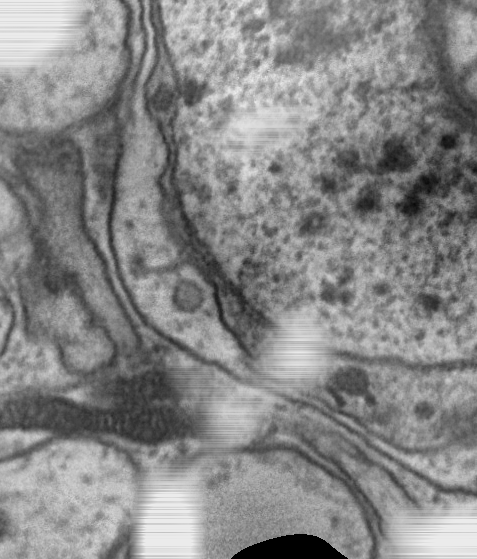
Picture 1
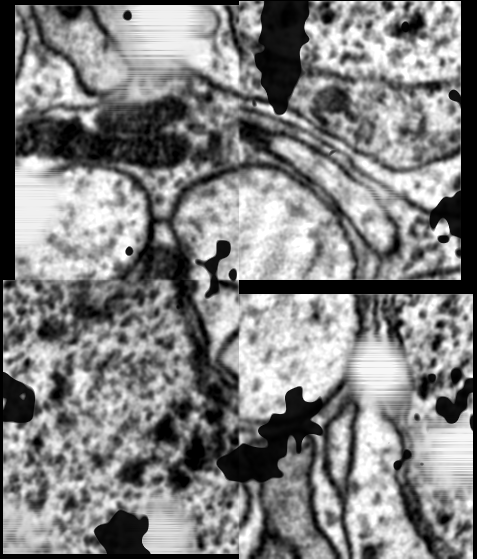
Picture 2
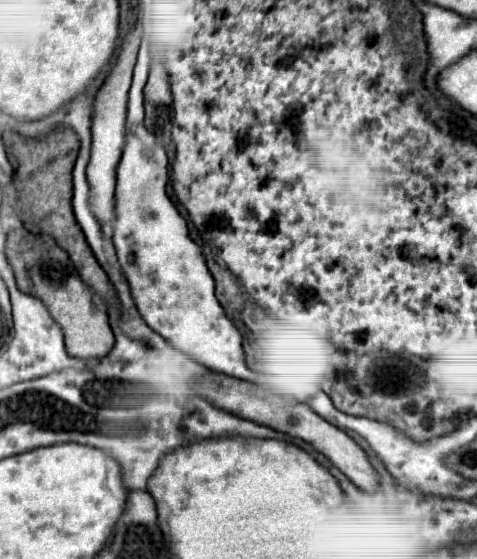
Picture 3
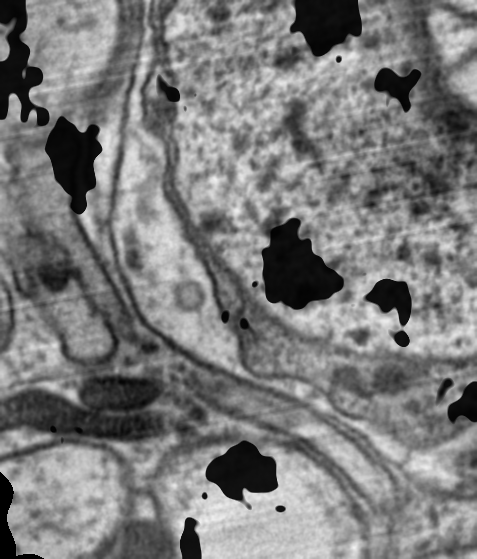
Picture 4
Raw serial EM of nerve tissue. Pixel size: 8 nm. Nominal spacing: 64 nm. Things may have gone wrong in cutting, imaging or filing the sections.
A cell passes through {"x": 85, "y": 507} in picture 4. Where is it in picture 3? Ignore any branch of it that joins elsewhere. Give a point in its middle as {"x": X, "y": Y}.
{"x": 33, "y": 524}

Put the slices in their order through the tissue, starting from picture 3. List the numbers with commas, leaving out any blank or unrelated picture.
3, 4, 2, 1

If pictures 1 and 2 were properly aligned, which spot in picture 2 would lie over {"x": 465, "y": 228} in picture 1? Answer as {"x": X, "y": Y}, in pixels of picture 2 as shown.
{"x": 229, "y": 502}

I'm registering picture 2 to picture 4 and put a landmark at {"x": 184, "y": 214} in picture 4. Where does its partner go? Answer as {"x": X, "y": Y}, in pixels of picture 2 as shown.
{"x": 418, "y": 508}

